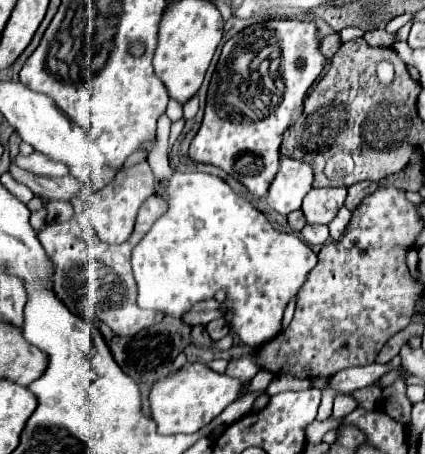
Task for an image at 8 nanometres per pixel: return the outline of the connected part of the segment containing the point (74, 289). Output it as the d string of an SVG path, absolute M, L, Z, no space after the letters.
M151 195L139 209L135 231L121 245L101 243L95 231L81 229L71 221L47 225L45 229L39 231L39 241L43 249L47 251L49 259L57 263L53 291L59 295L59 299L67 305L71 313L87 321L101 319L117 335L137 335L139 331L153 327L163 319L163 313L159 311L145 311L137 307L135 303L137 287L135 287L135 279L131 275L131 263L129 263L131 249L151 229L151 225L155 223L155 219L159 219L163 209L167 209L163 207L163 199L159 199L157 195Z

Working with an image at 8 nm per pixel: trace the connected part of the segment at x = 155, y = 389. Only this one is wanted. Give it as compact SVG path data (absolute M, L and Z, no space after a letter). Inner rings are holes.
M195 361L187 363L185 367L157 379L149 391L149 405L151 405L151 417L155 419L159 433L171 435L171 433L195 433L201 427L209 425L215 417L221 415L221 411L235 401L237 393L241 389L241 381L233 379L229 375L221 375L213 369L209 369L205 363Z

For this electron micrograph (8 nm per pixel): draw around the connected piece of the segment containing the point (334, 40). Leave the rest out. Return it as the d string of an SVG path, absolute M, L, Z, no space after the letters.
M333 33L333 35L329 35L329 37L323 37L323 39L321 39L319 49L321 49L321 53L325 55L325 59L327 59L327 61L331 61L331 57L333 57L333 55L335 55L335 51L339 49L339 45L341 45L339 35L337 35L337 33Z

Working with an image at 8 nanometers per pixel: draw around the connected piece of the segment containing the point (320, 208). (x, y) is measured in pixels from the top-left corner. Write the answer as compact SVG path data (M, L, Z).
M325 187L325 189L311 189L303 199L303 215L307 223L329 223L343 207L347 189L345 187Z

